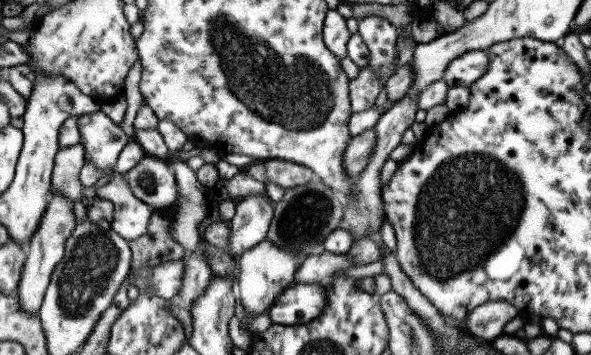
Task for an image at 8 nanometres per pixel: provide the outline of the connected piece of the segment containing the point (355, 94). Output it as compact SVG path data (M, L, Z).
M368 66L360 68L360 72L347 84L351 112L364 111L374 105L382 87L382 80Z

